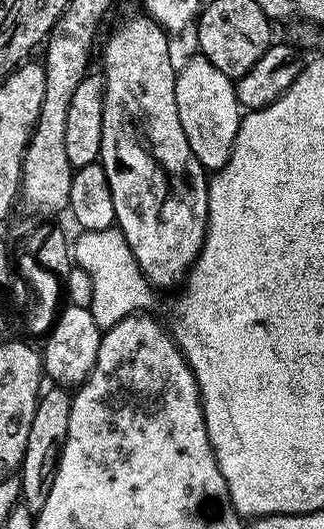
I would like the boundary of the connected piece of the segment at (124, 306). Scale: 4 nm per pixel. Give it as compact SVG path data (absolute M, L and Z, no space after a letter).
M119 228L102 231L85 230L81 238L74 242L74 262L77 267L90 274L93 285L93 302L91 304L94 320L107 328L118 324L131 314L139 314L152 302L153 287L150 285L139 264L130 252L130 244L126 244L124 233Z

